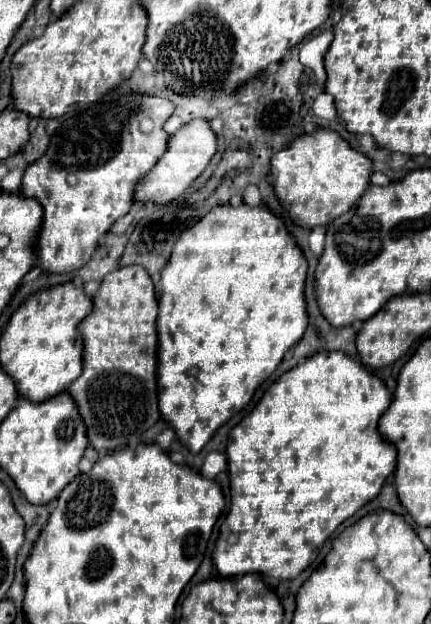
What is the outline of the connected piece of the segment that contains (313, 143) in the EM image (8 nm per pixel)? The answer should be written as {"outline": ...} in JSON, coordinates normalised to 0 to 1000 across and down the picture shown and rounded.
{"outline":[[[735,205],[726,215],[689,218],[671,237],[629,253],[624,292],[684,356],[708,365],[731,365],[740,359],[759,362],[814,337],[856,301],[861,276],[865,263],[847,247],[824,244],[777,208]]]}

